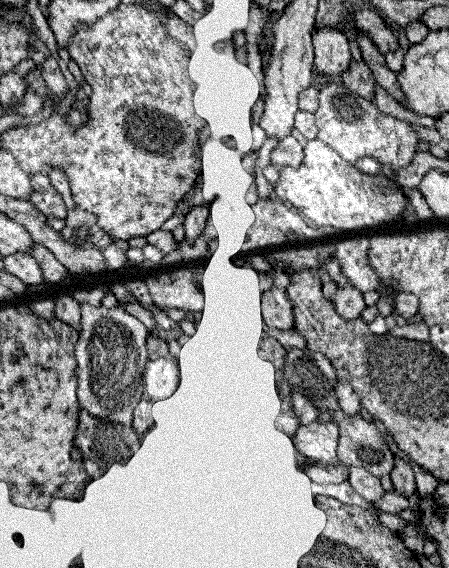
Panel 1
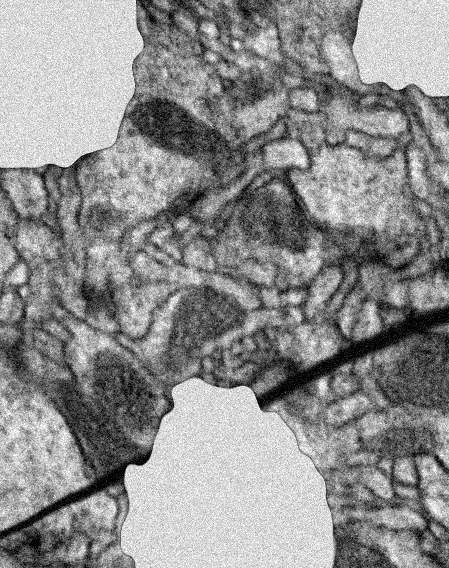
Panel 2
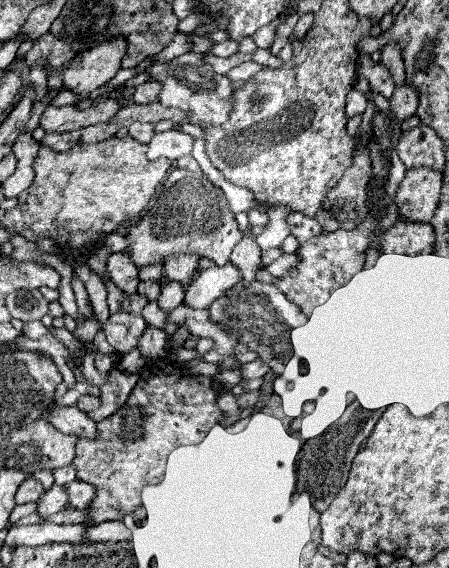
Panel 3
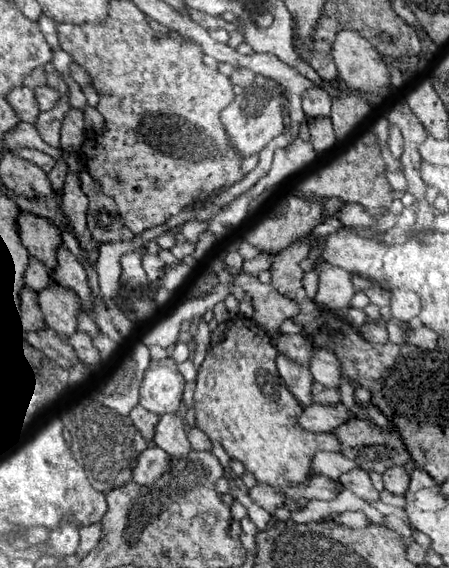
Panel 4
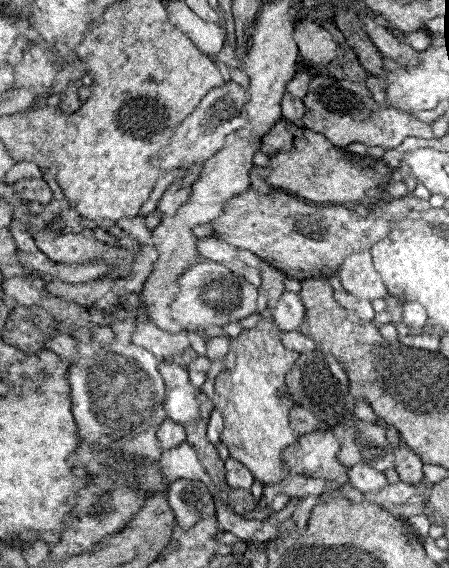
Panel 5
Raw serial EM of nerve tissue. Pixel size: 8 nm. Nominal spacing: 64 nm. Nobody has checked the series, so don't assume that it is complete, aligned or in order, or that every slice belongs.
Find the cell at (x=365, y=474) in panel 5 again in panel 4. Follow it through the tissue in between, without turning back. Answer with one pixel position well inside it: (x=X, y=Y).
(x=358, y=481)

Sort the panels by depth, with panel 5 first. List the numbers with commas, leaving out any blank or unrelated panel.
5, 1, 4, 2, 3

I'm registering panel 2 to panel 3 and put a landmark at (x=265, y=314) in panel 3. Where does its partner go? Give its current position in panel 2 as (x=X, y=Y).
(x=189, y=323)

